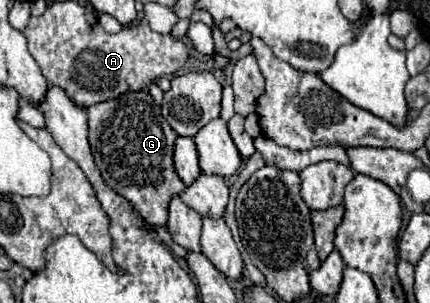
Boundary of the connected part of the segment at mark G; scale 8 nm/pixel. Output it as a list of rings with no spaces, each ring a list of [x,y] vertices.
[[[126,92],[126,96],[88,108],[90,146],[106,184],[132,202],[150,226],[168,224],[168,204],[186,186],[174,170],[176,132],[160,114],[160,106],[148,92]]]

